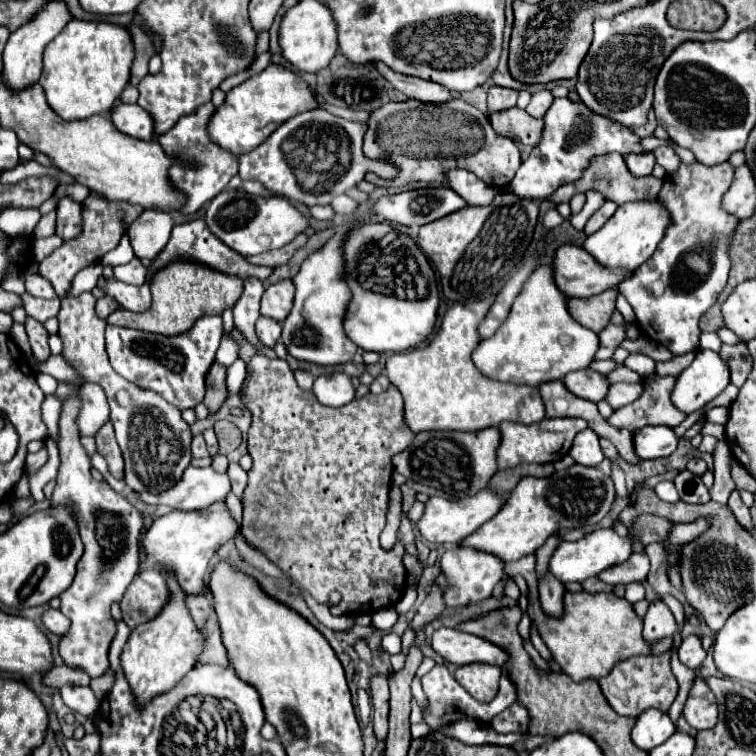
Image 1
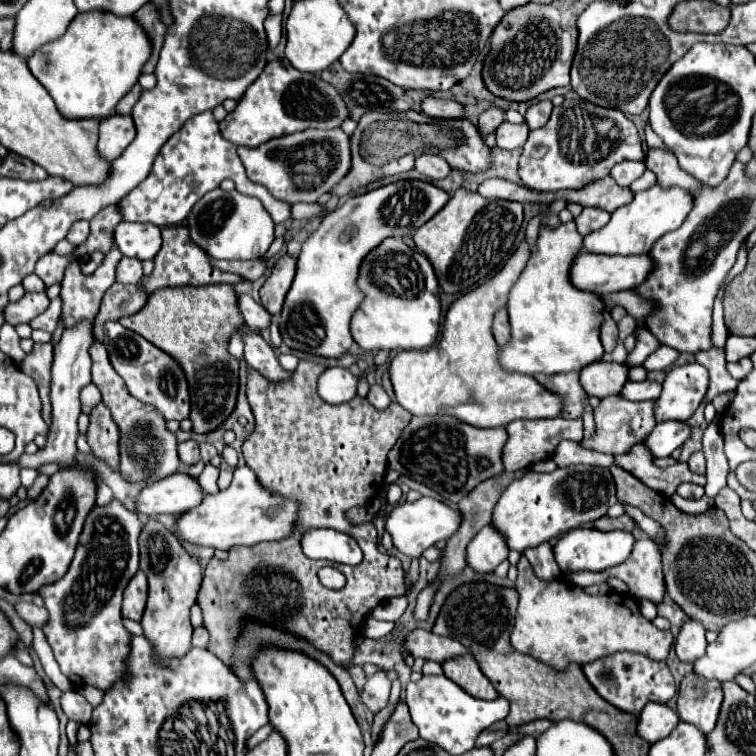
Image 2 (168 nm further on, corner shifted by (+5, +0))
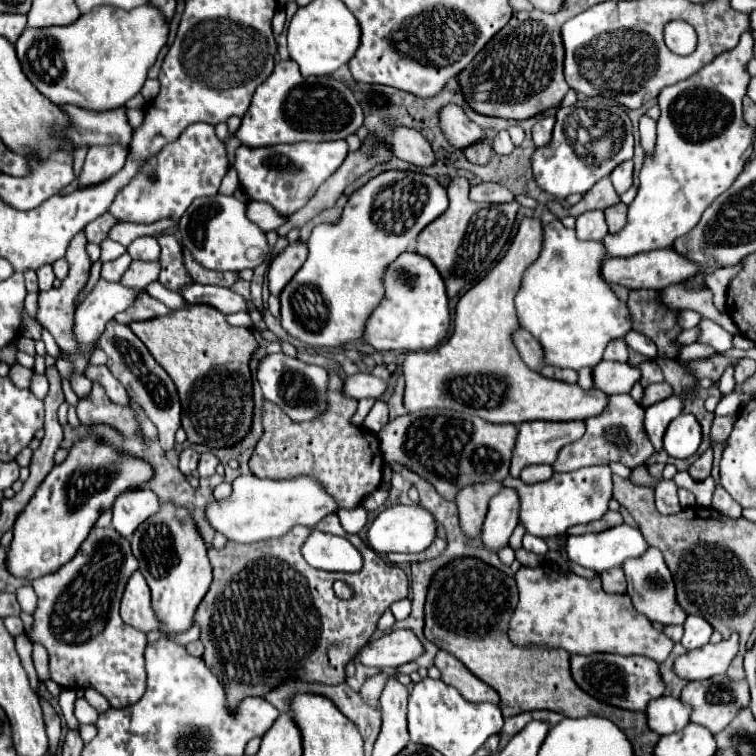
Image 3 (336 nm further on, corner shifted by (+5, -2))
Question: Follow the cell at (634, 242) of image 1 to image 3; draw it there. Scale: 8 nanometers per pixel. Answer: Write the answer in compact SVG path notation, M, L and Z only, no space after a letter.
M743 33L735 49L723 51L711 63L701 67L695 75L665 87L659 97L661 117L657 121L657 147L653 157L645 157L643 169L639 173L639 193L629 205L627 223L619 233L607 233L603 237L605 253L611 257L633 257L643 251L653 251L661 247L671 247L671 243L691 231L699 221L703 209L707 209L715 197L719 197L737 179L745 161L753 153L755 129L751 129L743 119L743 97L751 75L747 73L747 63L753 59L753 37Z

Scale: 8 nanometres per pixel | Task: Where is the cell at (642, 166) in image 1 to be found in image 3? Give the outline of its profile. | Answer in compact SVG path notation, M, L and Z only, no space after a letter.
M627 161L615 167L615 171L611 173L611 181L617 195L623 195L633 185L633 161Z

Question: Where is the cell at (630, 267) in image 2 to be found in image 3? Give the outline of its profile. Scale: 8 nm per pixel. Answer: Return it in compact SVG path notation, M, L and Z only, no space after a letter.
M671 247L667 249L655 249L655 251L647 251L647 253L639 253L635 257L607 257L601 265L601 277L607 283L615 283L615 285L623 285L627 289L643 289L643 287L667 287L673 283L681 283L685 279L689 279L691 275L699 273L701 267L691 263L689 259L681 257L679 253L675 253Z

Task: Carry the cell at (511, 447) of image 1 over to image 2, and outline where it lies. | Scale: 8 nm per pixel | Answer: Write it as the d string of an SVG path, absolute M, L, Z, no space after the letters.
M563 417L535 419L535 421L513 421L507 425L507 433L509 433L509 441L503 449L505 471L521 471L521 469L529 467L531 463L549 459L563 439L581 441L583 439L583 421L581 419L563 419Z

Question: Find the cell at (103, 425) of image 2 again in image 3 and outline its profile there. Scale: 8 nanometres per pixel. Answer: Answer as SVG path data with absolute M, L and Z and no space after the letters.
M93 383L91 395L87 399L81 399L77 405L77 417L81 425L109 425L115 431L119 431L123 437L131 439L137 431L137 423L133 419L133 413L125 407L119 407L111 403L97 383Z

